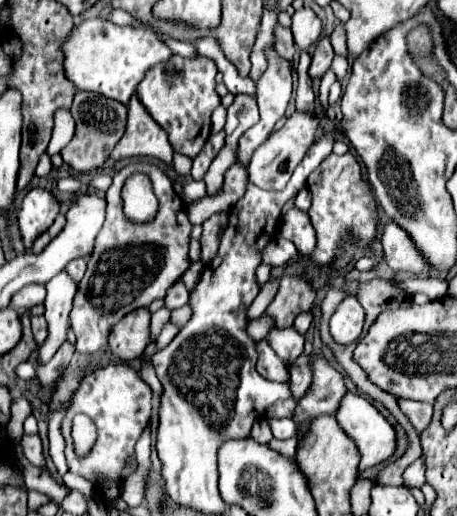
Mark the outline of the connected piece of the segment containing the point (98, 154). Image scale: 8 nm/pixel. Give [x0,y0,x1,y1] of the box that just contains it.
[62,90,126,172]

